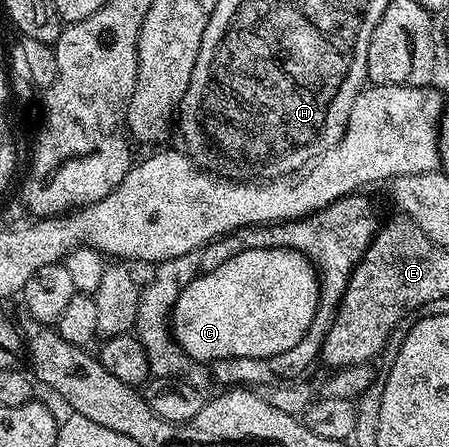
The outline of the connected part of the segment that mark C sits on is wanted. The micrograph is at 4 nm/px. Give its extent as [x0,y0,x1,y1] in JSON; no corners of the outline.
[171,247,319,363]

